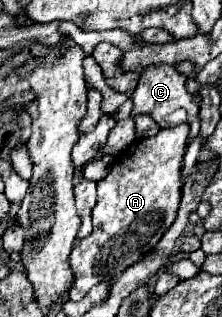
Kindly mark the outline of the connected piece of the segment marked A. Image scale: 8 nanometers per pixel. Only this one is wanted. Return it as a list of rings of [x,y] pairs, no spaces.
[[[189,124],[161,128],[157,136],[141,138],[123,150],[115,158],[107,178],[97,182],[99,198],[93,208],[93,232],[89,238],[81,240],[69,256],[75,276],[69,300],[81,300],[97,282],[111,280],[133,266],[155,248],[165,230],[173,224],[181,200],[181,168],[187,140]]]

